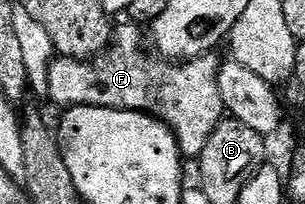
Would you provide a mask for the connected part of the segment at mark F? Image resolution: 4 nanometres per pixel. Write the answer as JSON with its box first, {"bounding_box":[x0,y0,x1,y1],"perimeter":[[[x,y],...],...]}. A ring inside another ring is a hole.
{"bounding_box":[47,24,225,159],"perimeter":[[[126,24],[114,30],[110,45],[94,59],[78,61],[72,57],[56,56],[48,67],[47,97],[63,105],[62,107],[92,105],[106,109],[133,109],[140,113],[150,113],[152,117],[161,118],[173,131],[179,144],[179,152],[184,158],[197,159],[205,151],[205,143],[209,143],[209,135],[213,135],[213,131],[225,117],[223,95],[219,86],[220,58],[215,58],[214,52],[178,63],[160,59],[155,55],[146,57],[143,54],[144,30],[138,24]]]}

